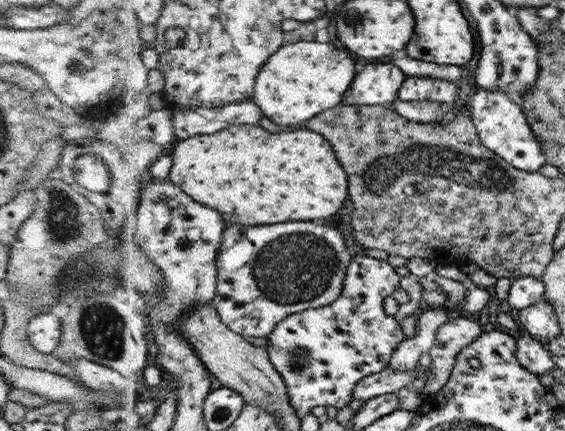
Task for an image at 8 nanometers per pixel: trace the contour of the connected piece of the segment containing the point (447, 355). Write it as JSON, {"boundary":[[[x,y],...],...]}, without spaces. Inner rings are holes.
{"boundary":[[[458,314],[439,327],[434,345],[429,350],[433,376],[427,380],[422,391],[423,396],[435,396],[445,387],[459,352],[477,340],[483,331],[479,324]]]}

